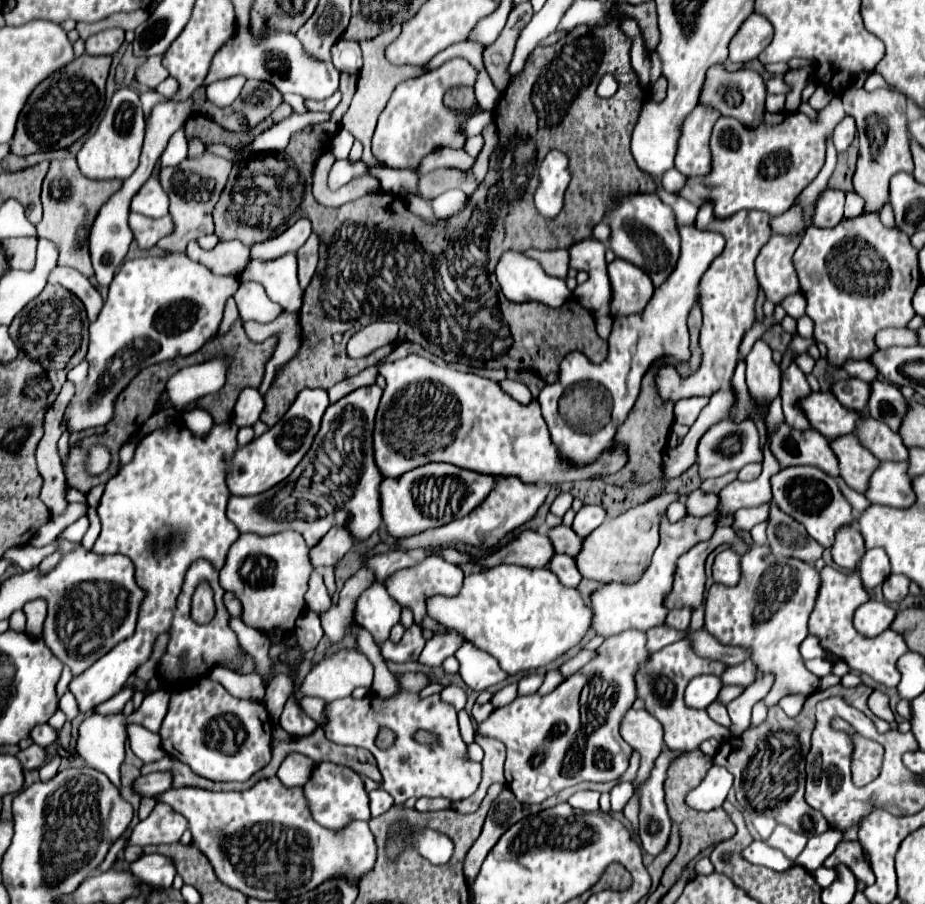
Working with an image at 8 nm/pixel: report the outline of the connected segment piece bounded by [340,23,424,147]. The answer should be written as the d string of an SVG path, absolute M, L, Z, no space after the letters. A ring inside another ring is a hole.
M396 23L390 30L380 33L378 37L360 43L362 55L364 55L364 65L362 65L360 75L358 75L358 87L356 87L354 99L350 103L350 109L346 111L346 117L340 121L340 127L350 131L354 138L362 141L362 145L366 145L366 147L370 145L370 139L372 139L372 133L376 127L376 119L382 113L382 109L386 107L394 87L406 79L412 79L412 77L418 77L424 73L420 67L396 67L386 59L387 45L393 42L400 33L401 25Z

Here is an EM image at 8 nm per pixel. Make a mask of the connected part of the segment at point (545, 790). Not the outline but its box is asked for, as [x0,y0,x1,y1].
[478,631,650,805]

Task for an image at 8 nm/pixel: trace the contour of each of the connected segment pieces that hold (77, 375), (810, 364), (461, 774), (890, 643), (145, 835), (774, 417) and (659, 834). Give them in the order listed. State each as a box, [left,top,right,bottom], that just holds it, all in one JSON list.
[[68,361,88,387],[794,353,816,375],[324,673,482,805],[810,567,908,687],[128,803,186,845],[766,394,784,434],[638,749,680,857]]

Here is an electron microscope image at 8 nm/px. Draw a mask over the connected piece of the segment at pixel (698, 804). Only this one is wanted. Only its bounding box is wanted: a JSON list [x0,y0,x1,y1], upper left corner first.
[686,777,732,811]

